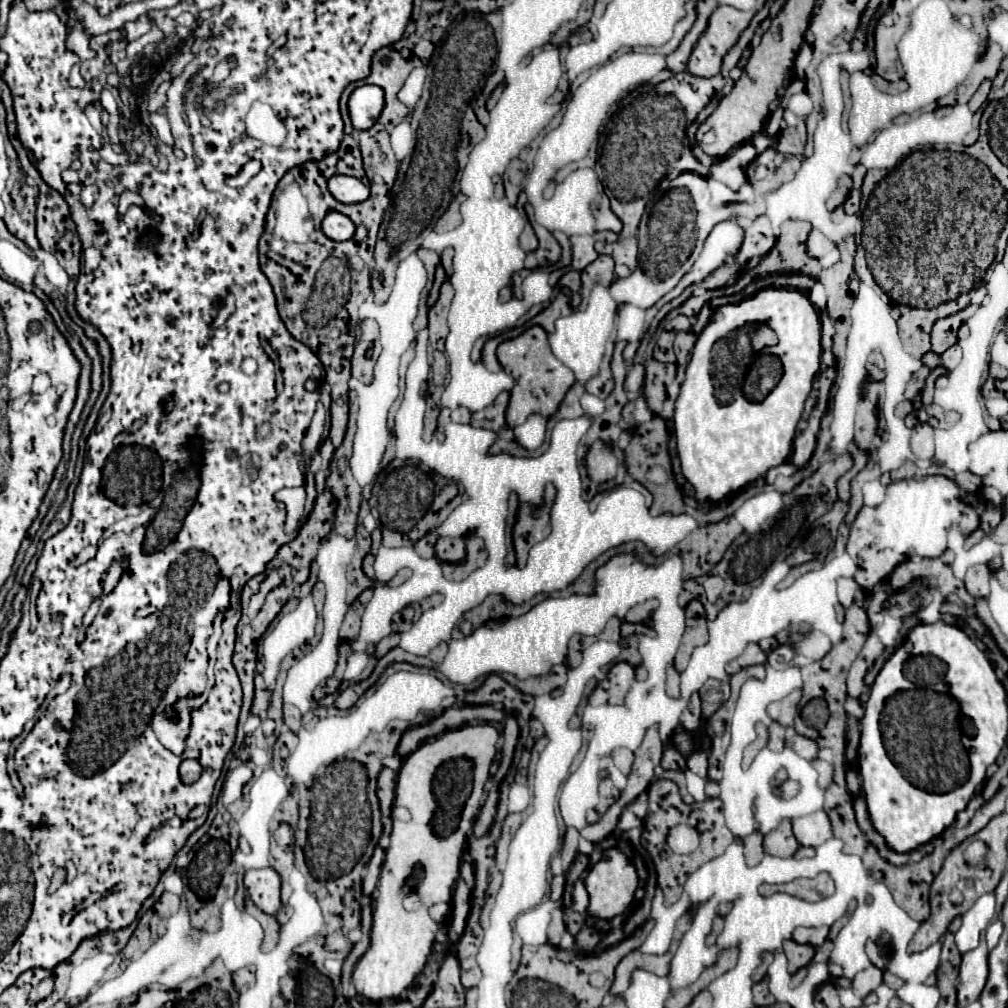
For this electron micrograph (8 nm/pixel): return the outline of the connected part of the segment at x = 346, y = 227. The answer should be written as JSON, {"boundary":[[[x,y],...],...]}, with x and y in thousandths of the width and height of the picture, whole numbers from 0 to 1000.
{"boundary":[[[328,209],[320,217],[320,231],[330,239],[344,239],[352,231],[352,223],[344,213],[340,213],[336,209]]]}

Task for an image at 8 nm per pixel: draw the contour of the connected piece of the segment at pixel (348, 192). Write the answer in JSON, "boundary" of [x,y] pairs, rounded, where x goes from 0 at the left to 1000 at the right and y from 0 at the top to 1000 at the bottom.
{"boundary":[[[330,174],[326,178],[326,189],[338,201],[360,201],[366,195],[366,186],[346,174]]]}

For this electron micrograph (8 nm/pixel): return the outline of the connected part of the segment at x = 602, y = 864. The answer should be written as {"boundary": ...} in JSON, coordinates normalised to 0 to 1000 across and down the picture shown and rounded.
{"boundary":[[[604,842],[600,846],[598,854],[594,854],[592,858],[586,860],[586,864],[580,872],[580,880],[584,884],[582,906],[592,912],[608,912],[626,898],[630,882],[632,882],[632,866],[630,866],[630,860],[626,858],[626,854],[614,842]]]}

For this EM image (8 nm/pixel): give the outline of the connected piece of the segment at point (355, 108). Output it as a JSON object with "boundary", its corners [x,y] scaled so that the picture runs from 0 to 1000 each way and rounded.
{"boundary":[[[358,84],[346,96],[346,112],[352,128],[366,128],[382,106],[382,92],[374,84]]]}

